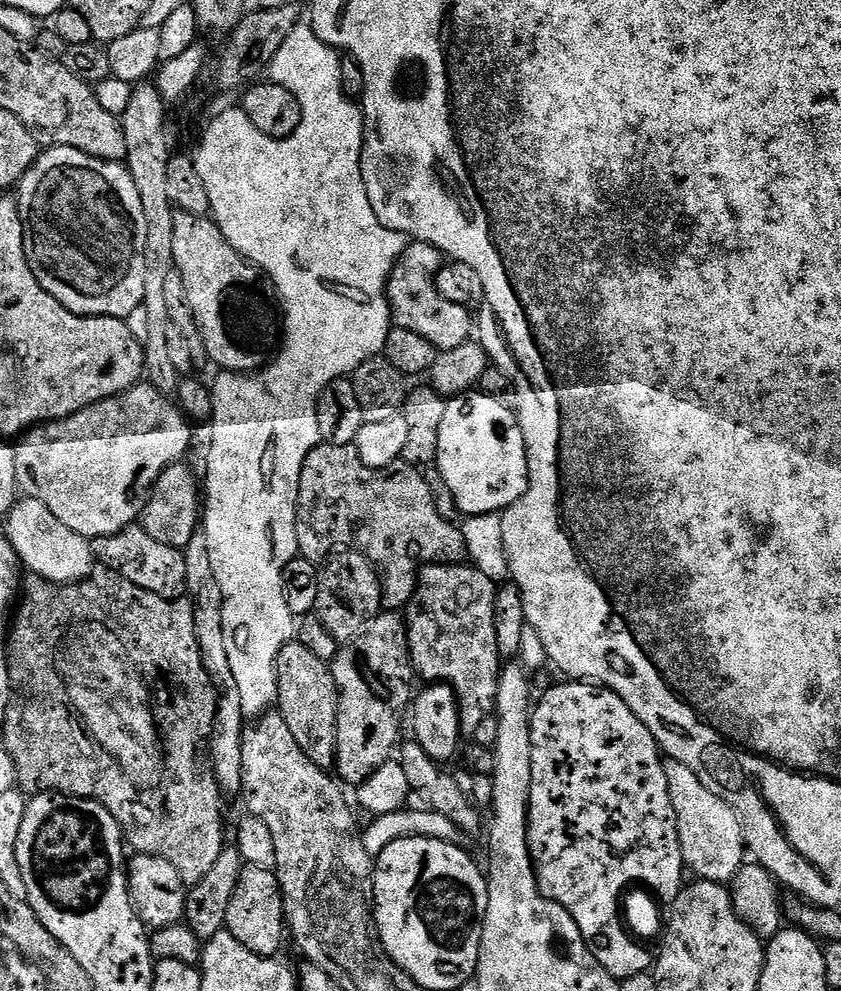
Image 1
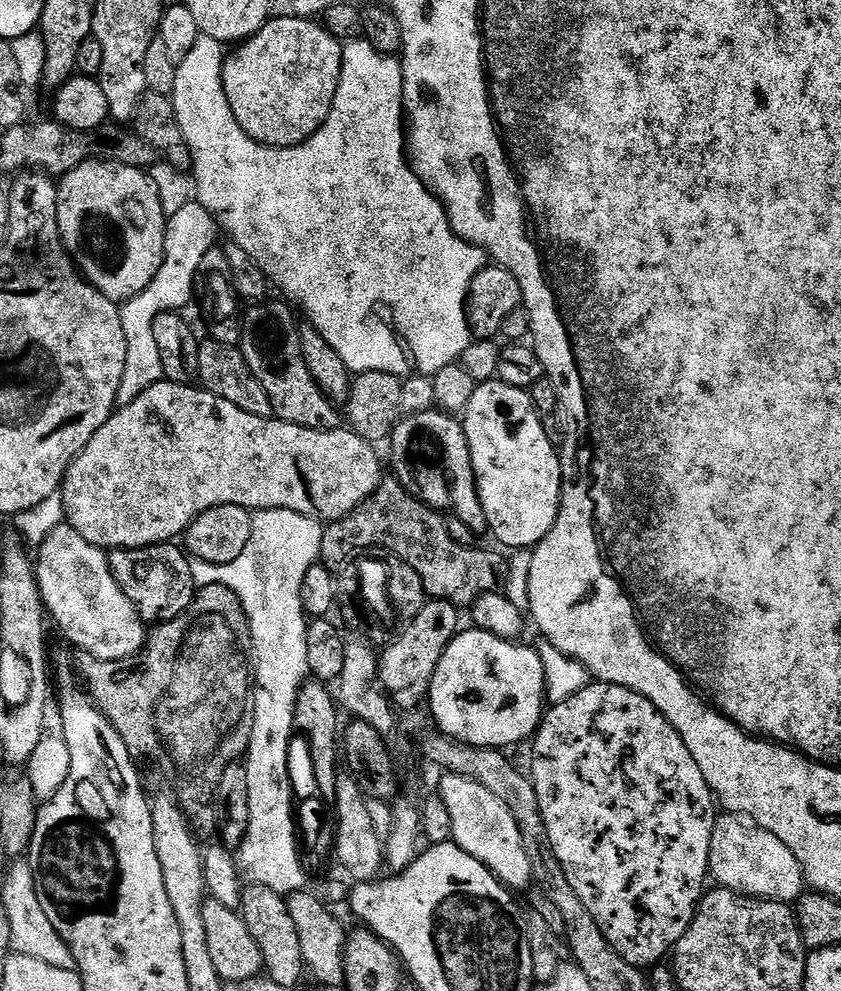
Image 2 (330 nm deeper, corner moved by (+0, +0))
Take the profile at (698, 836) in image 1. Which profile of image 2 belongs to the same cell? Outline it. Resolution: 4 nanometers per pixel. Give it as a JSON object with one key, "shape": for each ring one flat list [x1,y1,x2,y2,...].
{"shape":[[724,814,717,819,708,866,711,879,716,879,721,889,749,898,794,902,806,888,804,872,792,851,759,824,745,822,736,814]]}

